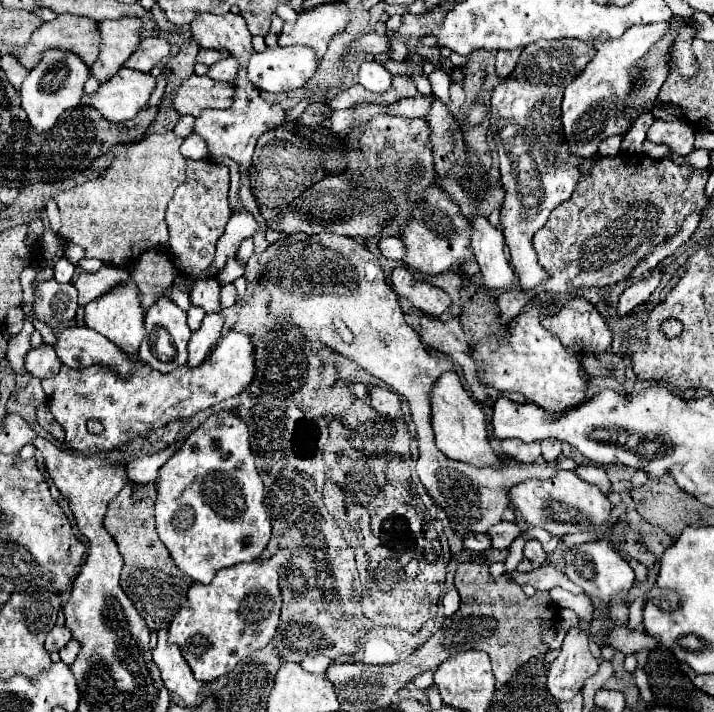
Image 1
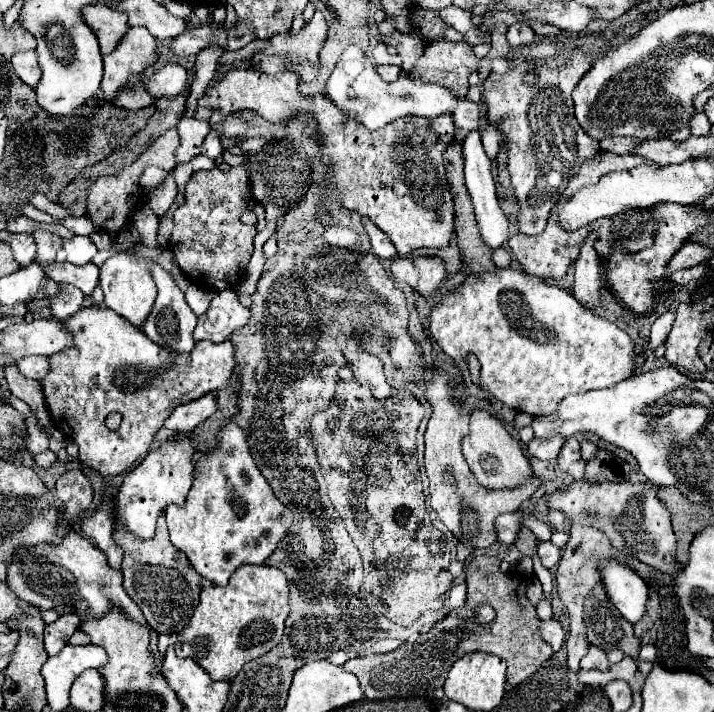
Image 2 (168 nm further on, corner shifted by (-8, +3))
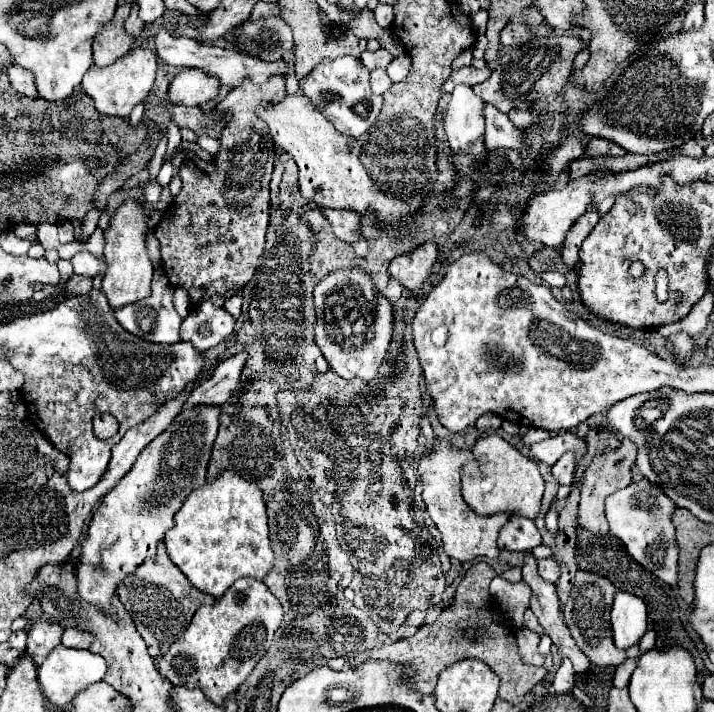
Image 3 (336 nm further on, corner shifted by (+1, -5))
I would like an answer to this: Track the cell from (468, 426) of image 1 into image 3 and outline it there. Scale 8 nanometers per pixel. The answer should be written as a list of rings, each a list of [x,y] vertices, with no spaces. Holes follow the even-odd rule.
[[[485,435],[475,441],[471,453],[479,465],[479,473],[461,473],[461,493],[465,503],[479,515],[493,515],[499,511],[523,513],[529,519],[537,517],[543,497],[543,477],[535,461],[521,455],[499,435]]]

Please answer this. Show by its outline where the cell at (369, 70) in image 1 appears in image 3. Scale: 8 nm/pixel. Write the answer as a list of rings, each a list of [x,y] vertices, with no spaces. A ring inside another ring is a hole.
[[[375,69],[371,71],[371,87],[389,87],[391,79],[387,77],[385,69]]]

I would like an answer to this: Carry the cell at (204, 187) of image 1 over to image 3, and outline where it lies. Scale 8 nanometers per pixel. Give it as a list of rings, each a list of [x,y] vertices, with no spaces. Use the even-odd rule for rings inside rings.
[[[273,75],[269,77],[269,81],[265,81],[265,85],[255,85],[251,83],[251,79],[243,79],[243,83],[235,89],[229,91],[229,95],[217,105],[221,107],[221,111],[233,111],[229,123],[225,125],[225,131],[221,135],[221,151],[219,155],[215,157],[215,171],[205,175],[205,173],[195,173],[191,167],[181,167],[181,181],[183,181],[183,187],[181,187],[181,193],[175,197],[173,205],[167,209],[167,213],[163,213],[159,225],[155,227],[155,237],[159,239],[161,243],[161,261],[163,261],[163,271],[167,275],[167,279],[171,281],[171,285],[175,287],[183,287],[189,291],[189,297],[191,297],[191,305],[193,309],[197,309],[201,303],[205,301],[211,301],[213,305],[223,305],[229,297],[233,297],[235,293],[239,293],[245,283],[253,277],[255,273],[255,267],[257,267],[257,259],[259,255],[263,253],[263,243],[265,243],[265,231],[267,231],[267,225],[269,225],[269,181],[271,181],[271,173],[273,173],[273,159],[275,159],[275,143],[271,141],[271,135],[269,135],[269,129],[265,127],[265,123],[261,123],[261,119],[257,119],[255,115],[255,107],[257,103],[261,101],[273,101],[277,103],[277,99],[283,99],[285,97],[285,75]]]

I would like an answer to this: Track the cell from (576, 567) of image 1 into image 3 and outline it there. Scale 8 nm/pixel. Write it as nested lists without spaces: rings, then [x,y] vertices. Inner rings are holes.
[[[625,591],[615,593],[615,603],[611,609],[613,641],[619,649],[627,649],[645,635],[647,629],[647,607],[645,603]]]

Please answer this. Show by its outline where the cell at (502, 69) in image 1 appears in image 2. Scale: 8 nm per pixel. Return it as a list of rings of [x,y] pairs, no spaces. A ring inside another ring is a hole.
[[[514,23],[514,25],[510,25],[506,37],[508,37],[510,47],[518,49],[518,47],[524,47],[524,45],[534,41],[534,31],[524,23]]]

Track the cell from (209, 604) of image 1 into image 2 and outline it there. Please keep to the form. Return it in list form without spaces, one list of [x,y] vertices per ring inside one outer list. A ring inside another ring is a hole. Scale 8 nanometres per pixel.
[[[242,565],[226,587],[214,585],[200,593],[200,605],[192,621],[178,633],[176,655],[194,659],[214,681],[230,681],[248,661],[262,657],[282,641],[288,613],[286,575],[268,565]]]

